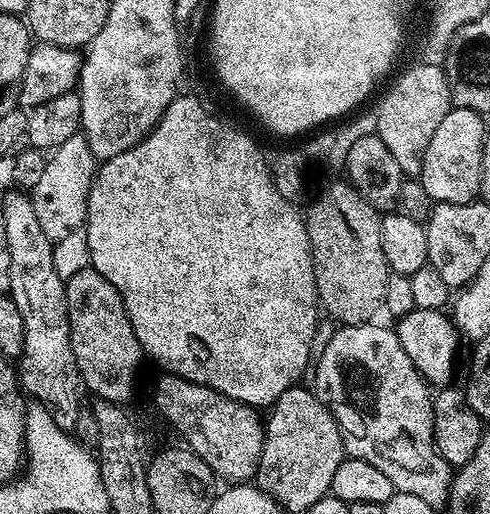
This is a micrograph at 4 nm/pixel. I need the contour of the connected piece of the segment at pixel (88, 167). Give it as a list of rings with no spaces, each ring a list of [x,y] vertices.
[[[81,132],[60,143],[49,154],[40,181],[28,193],[36,219],[40,219],[40,227],[49,241],[60,241],[85,226],[90,206],[90,186],[94,184],[99,164],[99,158],[94,156]]]

